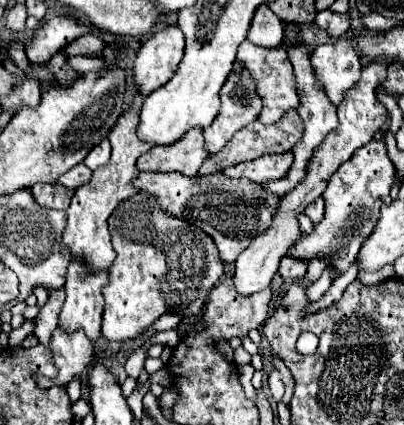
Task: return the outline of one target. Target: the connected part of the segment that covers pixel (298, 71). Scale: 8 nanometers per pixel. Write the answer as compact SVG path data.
M287 43L287 53L289 53L289 61L293 65L293 71L295 71L295 79L297 79L297 93L299 93L299 99L301 99L301 105L297 109L297 113L301 115L303 123L305 123L305 131L303 131L303 137L301 141L293 147L293 155L295 155L295 161L289 169L289 175L285 175L285 179L279 179L279 181L269 181L269 183L261 183L263 191L267 191L269 195L275 195L275 197L281 197L281 195L287 195L291 191L291 187L297 187L303 177L305 177L305 171L309 167L309 159L313 157L313 151L321 145L321 141L325 139L325 135L329 135L329 131L337 129L337 111L335 107L329 103L323 87L317 83L317 77L315 77L315 71L311 67L311 57L309 57L309 51L305 45L293 45L293 43Z

